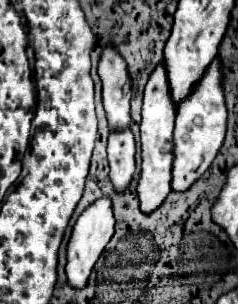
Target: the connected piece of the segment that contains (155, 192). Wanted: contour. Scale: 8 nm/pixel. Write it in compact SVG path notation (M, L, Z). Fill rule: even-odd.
M162 64L156 66L152 72L146 90L144 90L144 104L142 104L142 122L140 122L140 142L142 142L142 168L140 168L140 178L136 186L136 194L140 200L140 210L144 214L152 214L160 204L166 200L170 188L170 172L172 172L172 130L174 130L174 116L176 116L176 106L170 98L170 88L168 88L168 78L166 70Z

